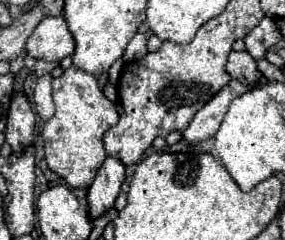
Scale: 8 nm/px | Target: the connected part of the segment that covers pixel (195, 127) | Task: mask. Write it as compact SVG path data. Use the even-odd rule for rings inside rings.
M231 80L227 86L223 86L223 90L219 90L219 94L215 94L191 120L191 124L183 130L183 140L187 144L195 144L195 142L203 142L207 138L211 138L215 134L215 130L219 130L219 122L223 120L223 114L227 112L227 106L243 92L251 90L253 86L243 86L239 80Z

